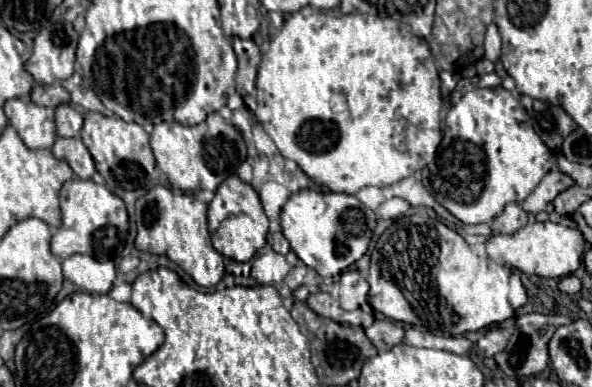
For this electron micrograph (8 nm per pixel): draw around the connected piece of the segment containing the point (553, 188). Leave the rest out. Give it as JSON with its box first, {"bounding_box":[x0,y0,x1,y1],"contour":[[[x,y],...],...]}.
{"bounding_box":[523,168,575,214],"contour":[[[553,168],[553,170],[549,170],[549,174],[545,174],[545,178],[539,182],[537,190],[533,190],[533,194],[523,202],[523,208],[525,208],[527,212],[537,214],[537,212],[545,210],[545,206],[547,206],[561,190],[567,190],[567,188],[571,188],[573,184],[575,184],[575,182],[573,182],[571,176],[567,176],[567,174],[559,172],[557,168]]]}

